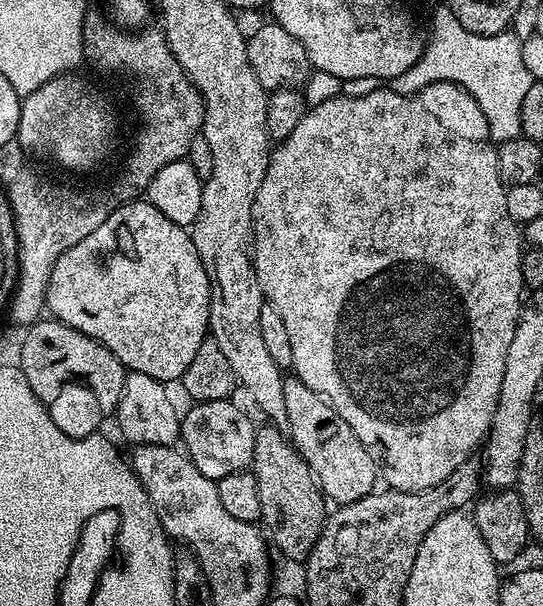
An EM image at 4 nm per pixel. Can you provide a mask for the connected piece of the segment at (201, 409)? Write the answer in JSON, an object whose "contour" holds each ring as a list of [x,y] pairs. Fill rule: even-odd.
{"contour":[[[231,399],[201,400],[196,402],[180,421],[180,440],[183,451],[206,474],[206,478],[217,481],[235,472],[252,467],[254,438],[257,425]]]}

